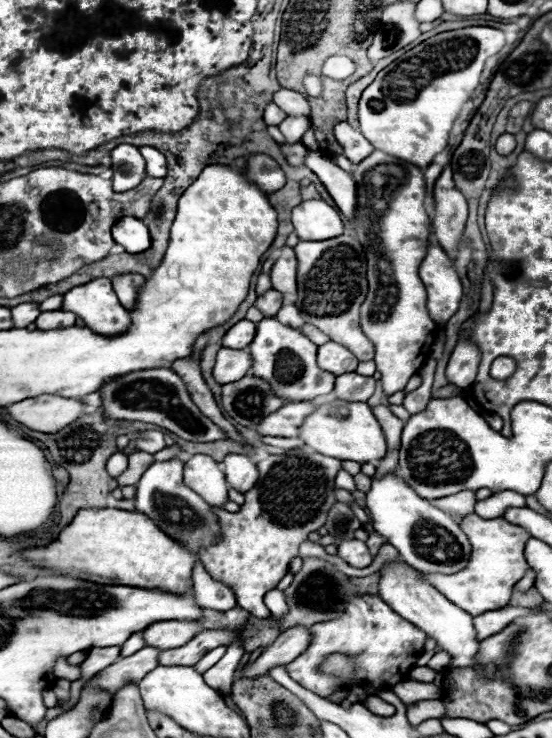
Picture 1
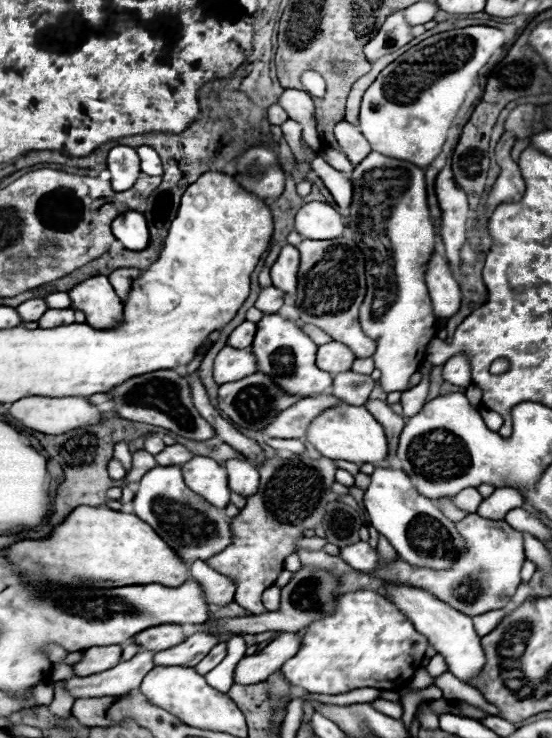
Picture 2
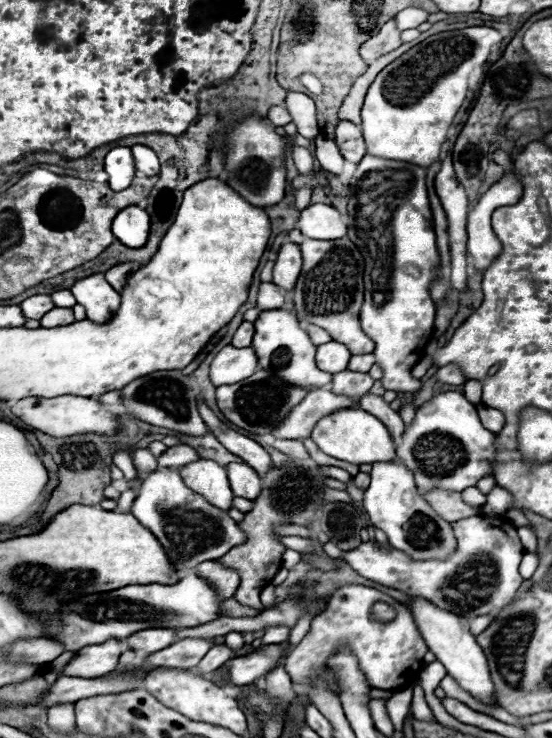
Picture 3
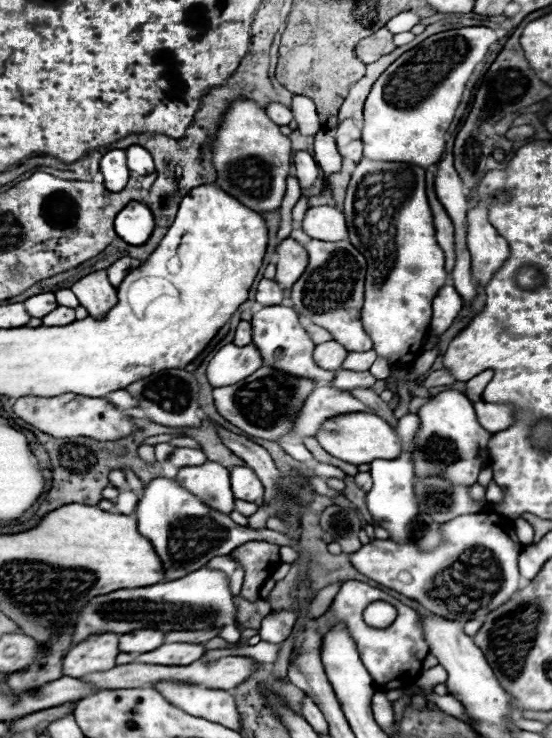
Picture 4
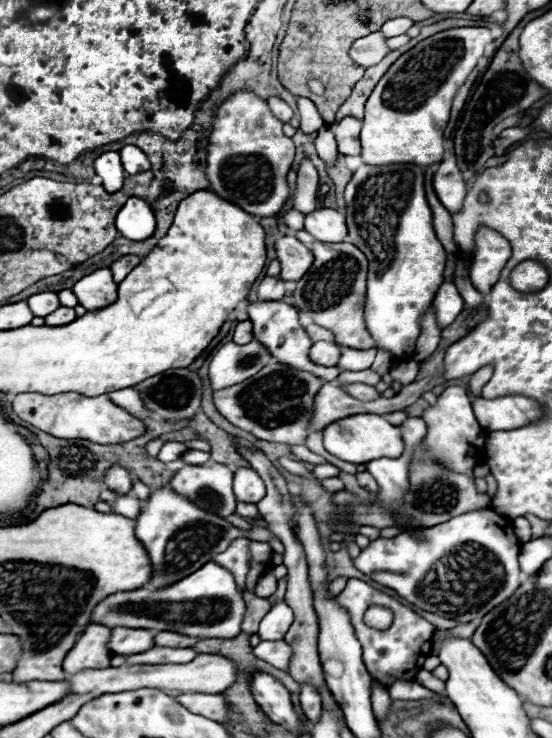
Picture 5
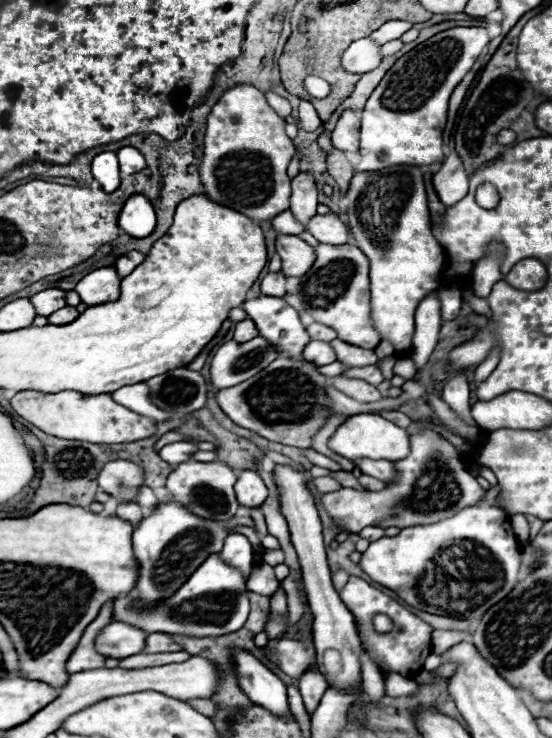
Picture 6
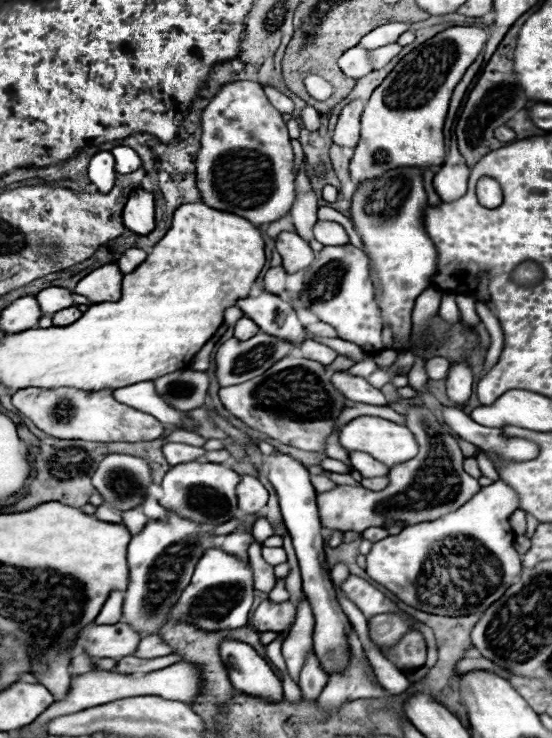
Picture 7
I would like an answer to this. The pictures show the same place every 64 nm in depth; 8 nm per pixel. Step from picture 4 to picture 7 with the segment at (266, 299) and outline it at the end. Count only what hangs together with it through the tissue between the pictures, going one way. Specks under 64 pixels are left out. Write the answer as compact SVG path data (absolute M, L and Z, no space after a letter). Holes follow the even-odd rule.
M282 266L270 268L264 276L264 290L270 294L282 294L284 292L284 280L286 280L286 272Z

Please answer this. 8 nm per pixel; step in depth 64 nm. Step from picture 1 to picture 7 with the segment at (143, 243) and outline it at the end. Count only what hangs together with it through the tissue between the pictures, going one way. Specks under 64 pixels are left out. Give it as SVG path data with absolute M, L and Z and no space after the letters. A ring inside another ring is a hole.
M136 188L122 212L122 222L126 226L126 230L138 234L138 236L146 236L154 230L154 198L150 192Z

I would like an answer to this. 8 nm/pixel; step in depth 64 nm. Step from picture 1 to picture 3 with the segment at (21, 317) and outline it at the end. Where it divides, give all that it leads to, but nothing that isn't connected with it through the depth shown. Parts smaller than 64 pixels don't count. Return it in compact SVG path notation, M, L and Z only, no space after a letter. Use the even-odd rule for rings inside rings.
M38 294L38 296L34 296L34 298L24 300L24 302L20 304L20 308L22 308L22 314L24 314L28 320L32 320L32 318L40 320L50 308L54 308L54 304L52 304L52 298L50 298L50 296Z

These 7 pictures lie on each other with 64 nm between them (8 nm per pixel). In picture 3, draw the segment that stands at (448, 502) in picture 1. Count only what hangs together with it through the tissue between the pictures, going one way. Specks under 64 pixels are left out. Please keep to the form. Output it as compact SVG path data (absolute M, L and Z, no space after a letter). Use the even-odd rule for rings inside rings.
M470 486L470 488L462 490L462 500L470 506L482 506L486 502L486 496L476 486Z

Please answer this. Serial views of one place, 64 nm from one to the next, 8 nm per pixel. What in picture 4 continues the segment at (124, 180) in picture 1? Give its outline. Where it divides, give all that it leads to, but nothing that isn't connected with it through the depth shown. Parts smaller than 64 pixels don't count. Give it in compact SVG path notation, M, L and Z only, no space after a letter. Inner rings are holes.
M118 148L118 150L110 150L102 162L100 162L100 170L104 174L104 184L110 192L120 192L130 178L130 168L126 164L126 150Z

